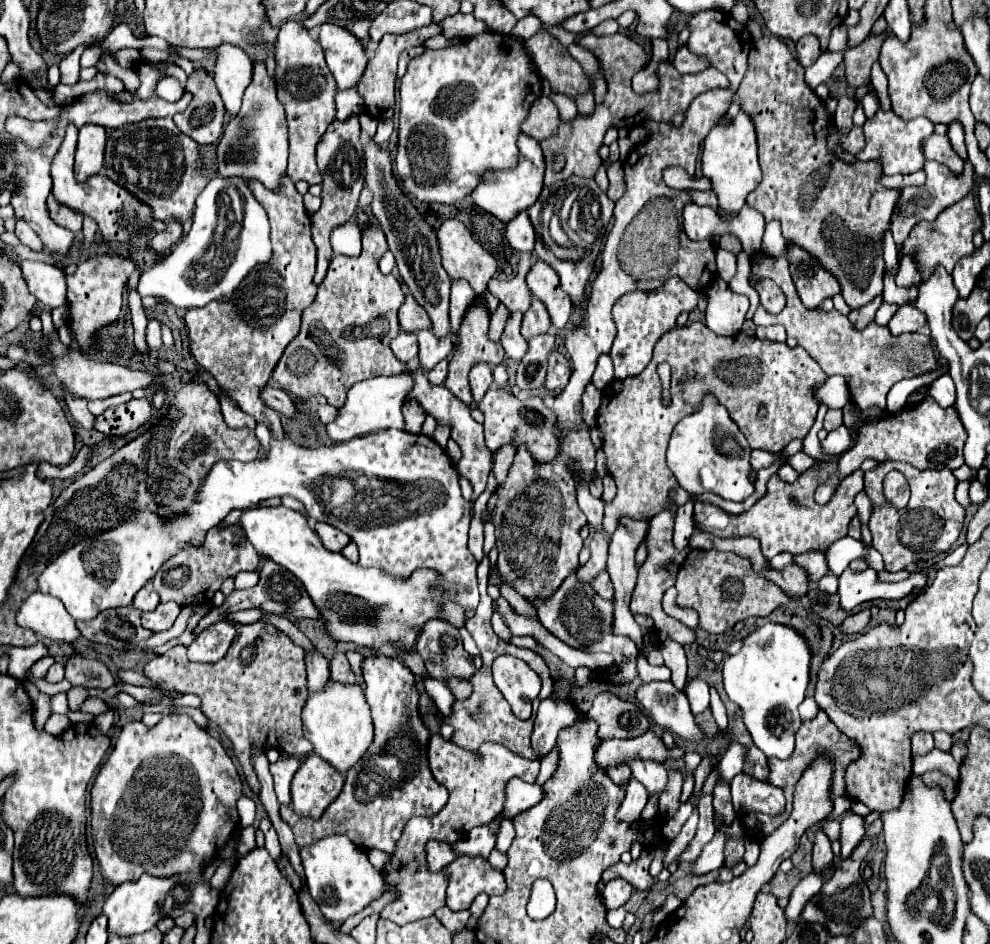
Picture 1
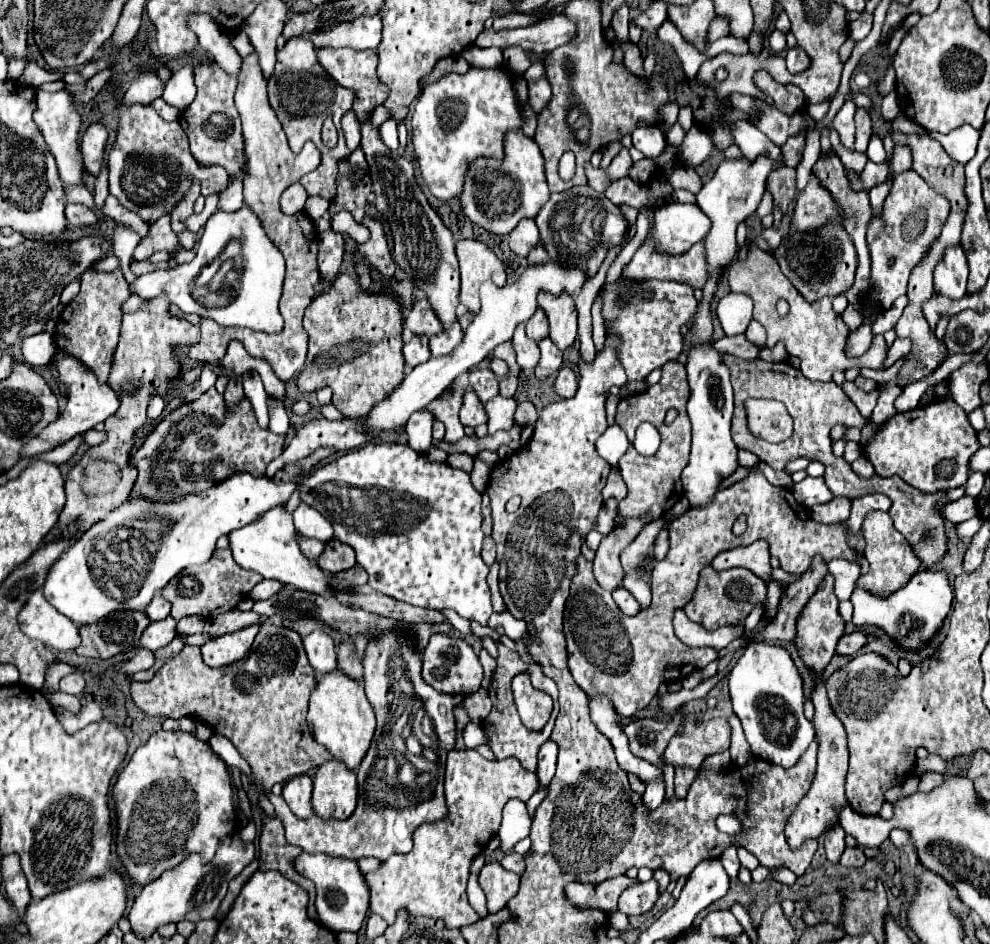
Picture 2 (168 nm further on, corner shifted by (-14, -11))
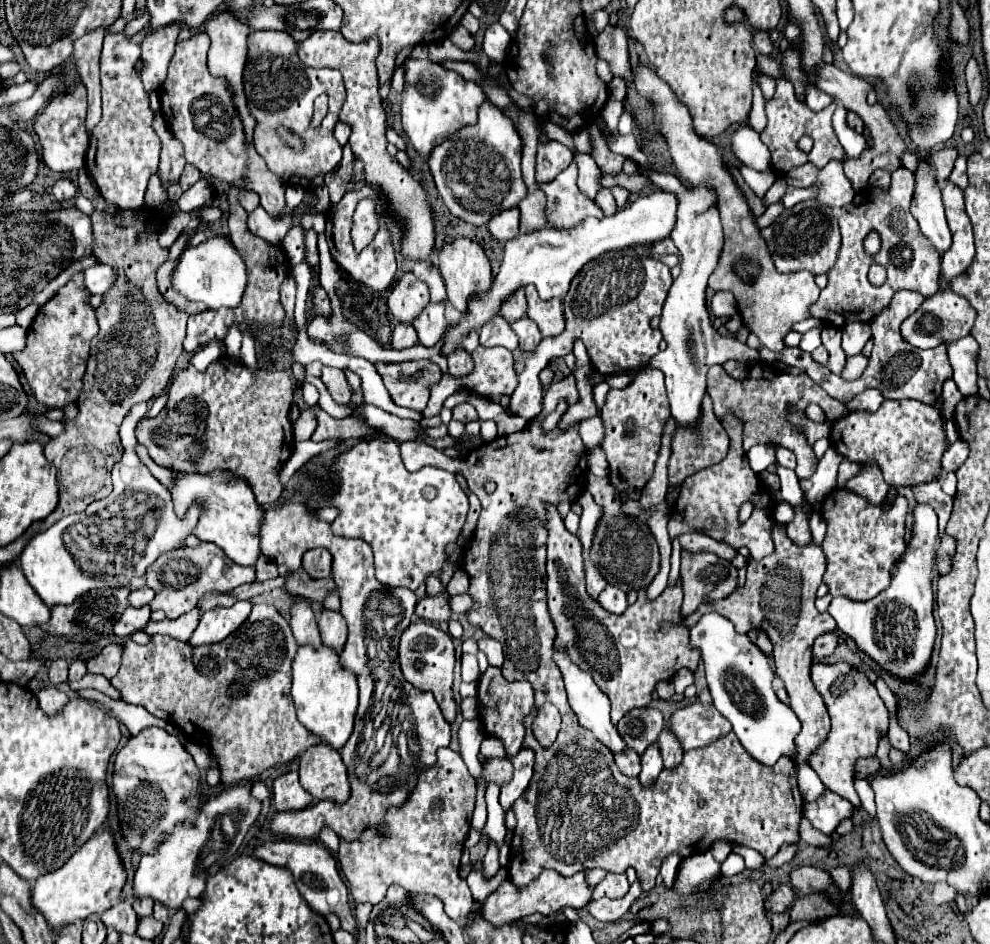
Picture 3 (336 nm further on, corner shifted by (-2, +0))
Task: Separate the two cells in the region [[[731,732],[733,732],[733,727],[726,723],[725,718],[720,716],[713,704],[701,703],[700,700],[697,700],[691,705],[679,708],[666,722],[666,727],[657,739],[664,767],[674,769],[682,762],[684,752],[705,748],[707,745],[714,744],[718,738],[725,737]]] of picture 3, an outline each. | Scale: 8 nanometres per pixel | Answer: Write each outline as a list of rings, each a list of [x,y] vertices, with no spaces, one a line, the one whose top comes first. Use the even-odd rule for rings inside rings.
[[[700,700],[674,711],[666,727],[680,740],[684,752],[705,748],[733,732],[731,724],[726,723],[713,704]]]
[[[667,727],[661,731],[657,739],[659,745],[663,765],[666,769],[674,769],[675,766],[680,765],[684,755],[684,749],[680,740],[671,733]]]

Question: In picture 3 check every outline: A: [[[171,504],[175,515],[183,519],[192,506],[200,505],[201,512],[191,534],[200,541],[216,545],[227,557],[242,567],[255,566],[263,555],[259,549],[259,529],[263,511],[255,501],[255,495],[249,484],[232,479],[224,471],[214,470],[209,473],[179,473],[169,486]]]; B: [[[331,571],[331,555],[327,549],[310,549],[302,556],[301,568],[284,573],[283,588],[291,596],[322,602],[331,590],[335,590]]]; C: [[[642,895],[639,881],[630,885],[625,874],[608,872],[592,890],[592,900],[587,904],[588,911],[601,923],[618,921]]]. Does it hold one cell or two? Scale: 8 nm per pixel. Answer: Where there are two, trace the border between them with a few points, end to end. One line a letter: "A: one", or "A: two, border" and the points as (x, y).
A: one
B: two, border (301, 568), (314, 579), (330, 577)
C: two, border (631, 885), (618, 898), (603, 897), (592, 900)

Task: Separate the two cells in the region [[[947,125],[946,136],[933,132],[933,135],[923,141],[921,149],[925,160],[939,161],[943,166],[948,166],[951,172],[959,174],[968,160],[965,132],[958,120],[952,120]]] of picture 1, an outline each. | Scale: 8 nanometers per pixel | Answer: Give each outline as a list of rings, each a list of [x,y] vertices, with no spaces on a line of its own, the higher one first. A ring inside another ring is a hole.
[[[952,120],[950,123],[947,123],[947,125],[948,133],[946,133],[946,137],[948,137],[950,147],[952,147],[954,152],[965,162],[968,160],[968,153],[965,144],[964,128],[959,124],[958,120]]]
[[[933,132],[921,146],[925,160],[936,160],[943,166],[948,166],[955,174],[962,173],[965,162],[950,147],[948,137]]]

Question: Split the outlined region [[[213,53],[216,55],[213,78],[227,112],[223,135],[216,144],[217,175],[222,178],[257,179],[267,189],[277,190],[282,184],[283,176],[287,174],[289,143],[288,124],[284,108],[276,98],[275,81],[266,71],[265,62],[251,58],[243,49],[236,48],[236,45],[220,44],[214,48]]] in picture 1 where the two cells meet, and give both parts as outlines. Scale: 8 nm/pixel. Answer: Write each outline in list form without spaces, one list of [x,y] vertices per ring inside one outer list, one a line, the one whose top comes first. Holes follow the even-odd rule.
[[[220,44],[214,48],[216,60],[213,78],[226,108],[226,121],[236,118],[245,89],[252,82],[251,57],[236,45]]]
[[[251,58],[252,82],[245,89],[240,112],[225,122],[217,145],[217,175],[222,178],[257,179],[267,189],[277,190],[287,174],[289,143],[284,108],[276,98],[275,81],[266,71],[265,62]]]

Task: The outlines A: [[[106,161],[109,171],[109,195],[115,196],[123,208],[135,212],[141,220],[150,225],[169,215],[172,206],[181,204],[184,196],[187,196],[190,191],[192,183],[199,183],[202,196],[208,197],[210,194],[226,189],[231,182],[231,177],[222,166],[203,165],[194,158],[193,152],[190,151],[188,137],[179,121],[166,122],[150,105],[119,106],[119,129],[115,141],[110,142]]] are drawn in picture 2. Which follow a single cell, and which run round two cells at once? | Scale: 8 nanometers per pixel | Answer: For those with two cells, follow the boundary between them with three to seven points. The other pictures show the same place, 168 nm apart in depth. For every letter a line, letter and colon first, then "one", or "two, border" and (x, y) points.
A: one

